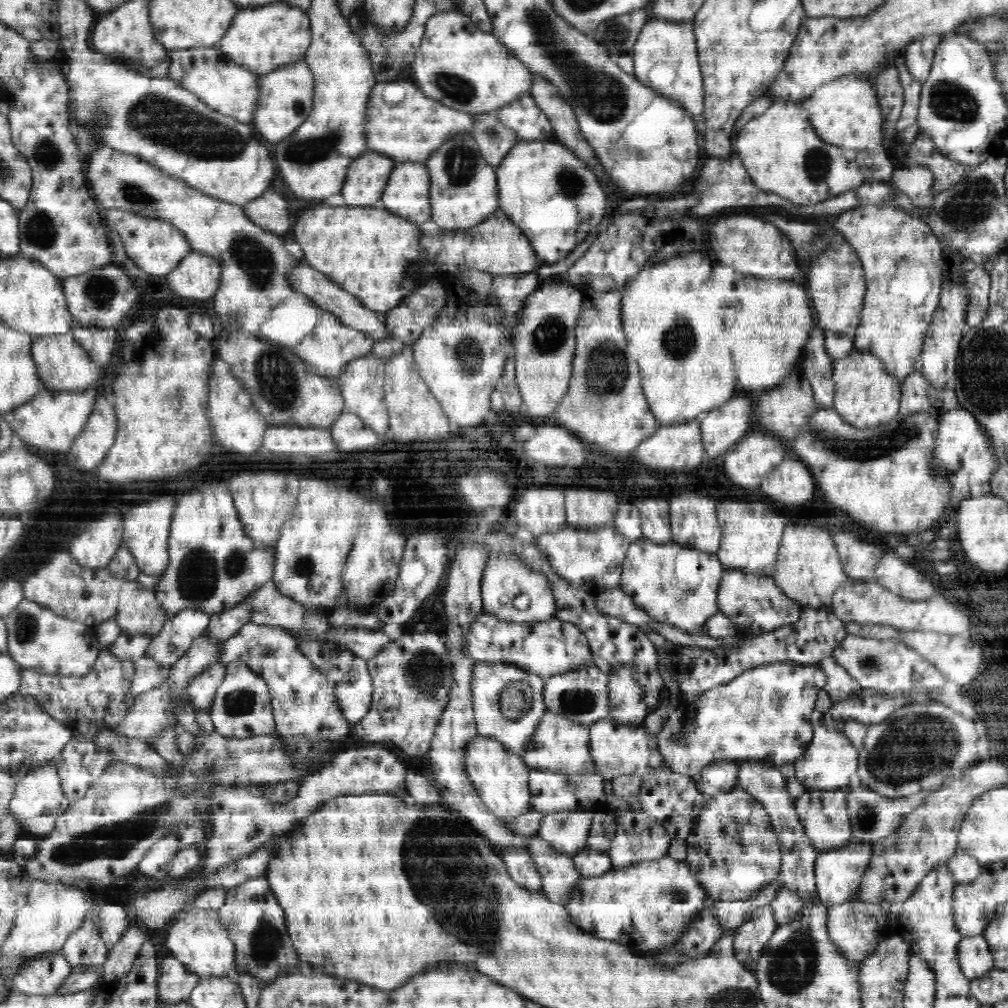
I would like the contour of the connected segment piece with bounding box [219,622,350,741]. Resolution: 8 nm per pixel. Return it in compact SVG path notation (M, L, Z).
M244 623L234 636L222 642L219 649L220 664L225 666L237 660L266 681L279 737L316 737L322 741L336 741L350 730L328 679L303 655L292 634L282 627Z

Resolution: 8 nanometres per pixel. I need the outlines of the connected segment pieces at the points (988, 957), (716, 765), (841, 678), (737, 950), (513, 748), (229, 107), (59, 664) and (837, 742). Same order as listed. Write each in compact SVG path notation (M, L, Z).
M983 935L964 937L958 945L961 971L972 981L995 968L990 947Z
M718 760L702 768L692 777L698 793L714 797L731 792L738 787L738 769L740 762L734 760Z
M833 657L826 658L818 664L825 671L824 689L833 703L848 700L856 694L856 691L860 690L861 686L856 682L856 679L850 676L849 672L842 668Z
M766 904L755 908L751 912L751 918L737 929L733 953L749 971L754 972L757 969L762 951L766 950L768 941L778 926L774 912Z
M476 661L470 674L470 690L473 702L473 713L477 726L477 734L484 739L496 739L503 743L504 748L514 755L525 754L526 747L532 745L541 718L548 711L543 701L543 691L546 679L537 673L528 672L516 664L506 664L505 661Z
M216 46L182 49L169 54L170 67L167 76L173 77L188 92L193 92L200 101L210 108L231 116L243 123L253 120L257 110L260 80L263 75L250 72L247 66L234 64Z
M24 599L6 617L8 653L23 669L33 668L44 674L82 676L93 667L101 652L95 627L74 618L59 616L33 600Z
M814 710L810 715L813 728L813 738L806 752L795 760L796 781L807 791L830 791L849 786L852 776L856 774L859 765L858 749L844 734L842 721L835 719L829 711Z

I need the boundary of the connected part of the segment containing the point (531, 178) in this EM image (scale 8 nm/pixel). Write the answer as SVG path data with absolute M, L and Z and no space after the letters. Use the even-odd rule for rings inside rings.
M555 139L519 140L496 169L499 209L521 228L522 234L531 242L540 264L550 265L562 260L570 248L574 248L576 242L584 238L582 234L590 234L606 216L606 188L583 160ZM550 194L575 196L578 224L574 234L570 234L570 230L548 230L540 224L546 222L546 198Z

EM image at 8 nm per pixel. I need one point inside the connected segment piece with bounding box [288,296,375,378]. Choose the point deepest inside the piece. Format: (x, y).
(331, 346)

